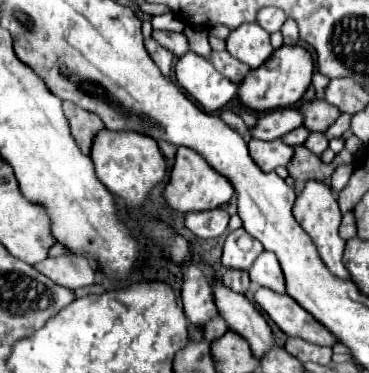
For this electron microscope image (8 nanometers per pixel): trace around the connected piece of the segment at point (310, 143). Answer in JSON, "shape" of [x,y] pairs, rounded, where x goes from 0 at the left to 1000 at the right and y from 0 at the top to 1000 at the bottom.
{"shape":[[[846,357],[846,362],[829,373],[824,389],[829,389],[851,416],[873,416],[873,410],[883,405],[883,394],[889,394],[889,378],[878,373],[873,357]]]}

